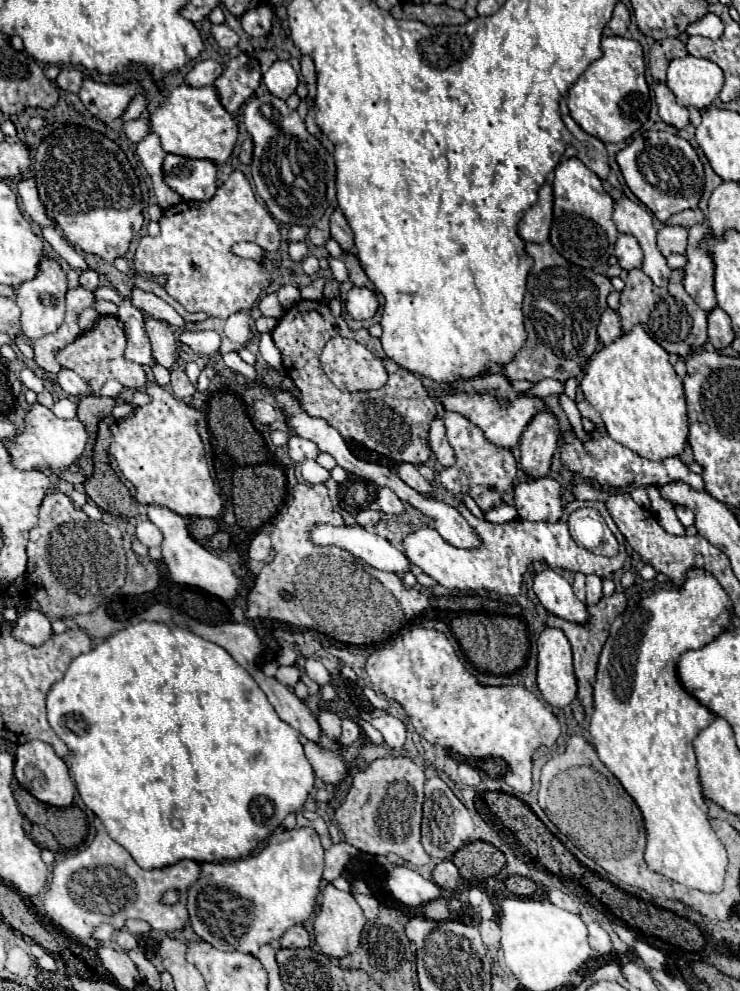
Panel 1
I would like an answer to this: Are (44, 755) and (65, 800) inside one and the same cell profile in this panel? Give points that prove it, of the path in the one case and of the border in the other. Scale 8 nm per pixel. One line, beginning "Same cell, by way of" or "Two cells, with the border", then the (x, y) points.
Same cell, by way of (60, 774)

